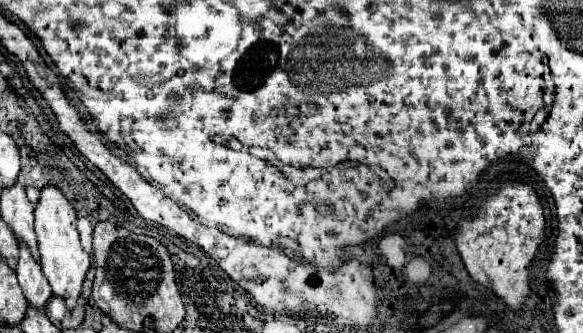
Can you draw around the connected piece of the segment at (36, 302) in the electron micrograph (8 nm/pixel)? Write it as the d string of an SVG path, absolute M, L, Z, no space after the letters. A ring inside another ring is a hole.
M20 245L20 259L18 259L16 275L18 275L22 293L28 299L28 303L36 309L44 309L48 299L52 297L52 289L46 277L42 275L38 261L32 257L26 245Z

